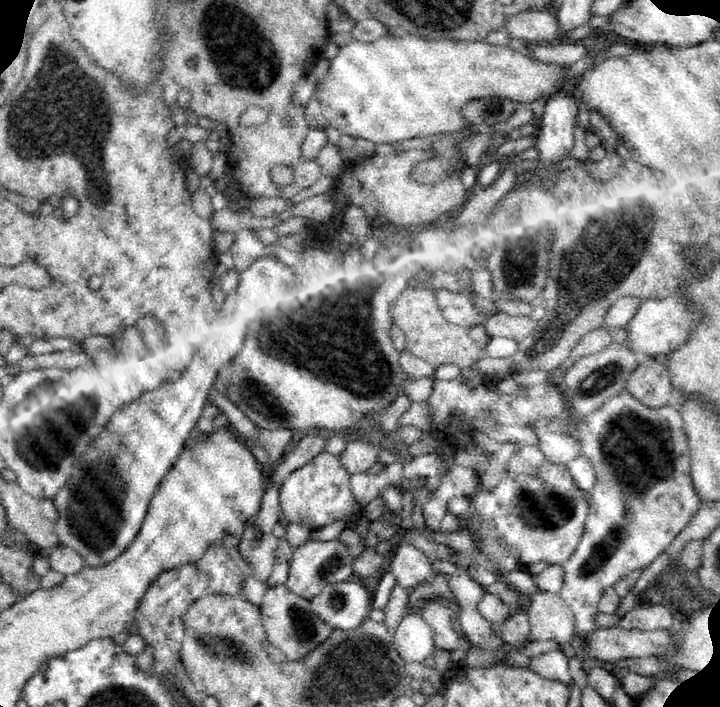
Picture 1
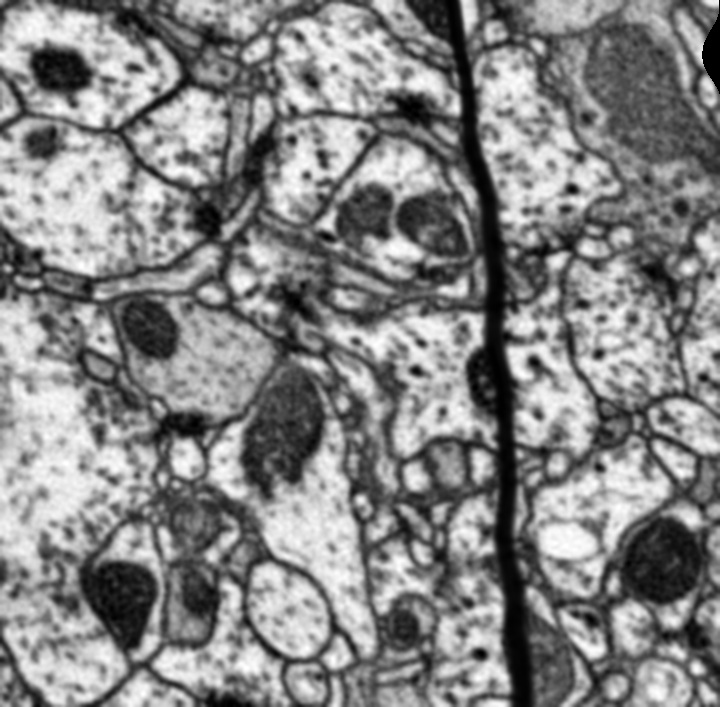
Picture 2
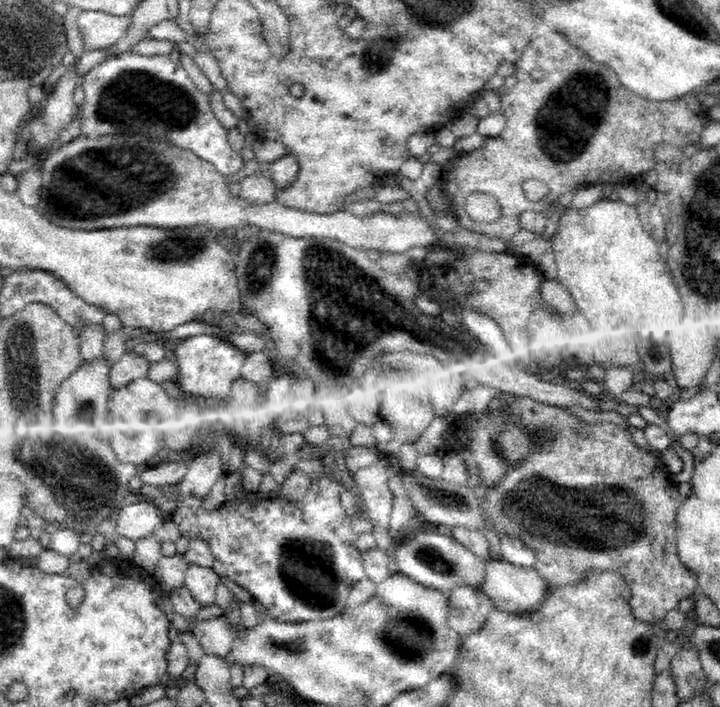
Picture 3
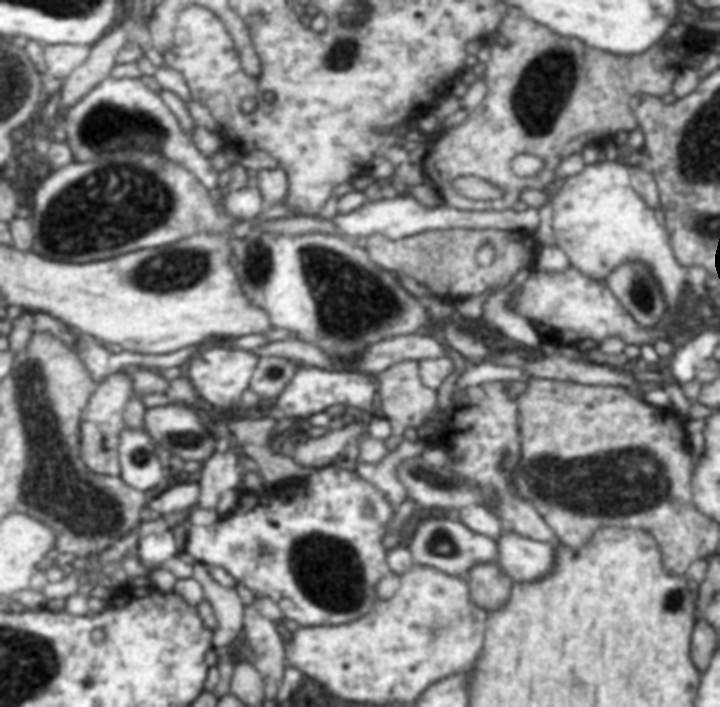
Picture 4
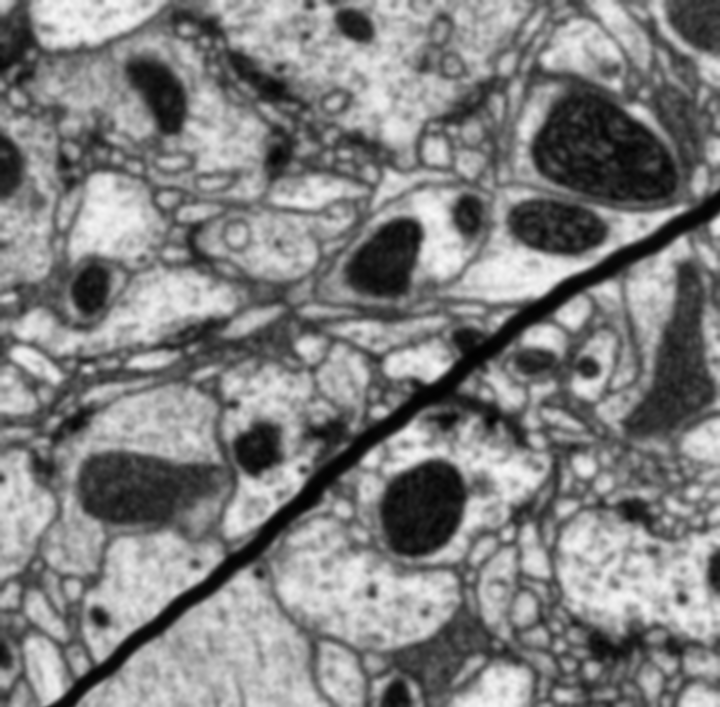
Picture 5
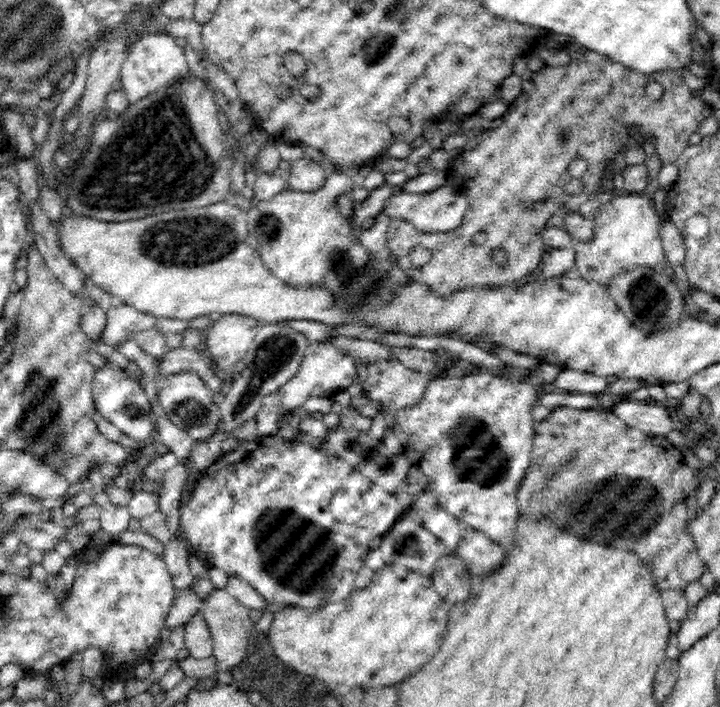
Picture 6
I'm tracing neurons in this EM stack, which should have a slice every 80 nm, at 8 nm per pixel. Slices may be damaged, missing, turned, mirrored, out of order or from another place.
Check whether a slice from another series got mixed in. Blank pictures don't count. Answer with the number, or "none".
2

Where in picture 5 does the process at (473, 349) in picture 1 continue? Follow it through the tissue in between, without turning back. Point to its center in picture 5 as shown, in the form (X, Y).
(343, 380)

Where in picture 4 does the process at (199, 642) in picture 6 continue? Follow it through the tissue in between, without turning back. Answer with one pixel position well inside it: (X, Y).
(247, 684)

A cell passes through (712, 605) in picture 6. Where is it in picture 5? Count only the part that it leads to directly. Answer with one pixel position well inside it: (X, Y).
(35, 608)

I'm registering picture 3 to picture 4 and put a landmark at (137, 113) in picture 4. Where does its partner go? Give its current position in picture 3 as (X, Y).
(163, 86)

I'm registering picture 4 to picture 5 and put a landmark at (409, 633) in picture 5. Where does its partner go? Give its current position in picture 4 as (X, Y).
(358, 681)

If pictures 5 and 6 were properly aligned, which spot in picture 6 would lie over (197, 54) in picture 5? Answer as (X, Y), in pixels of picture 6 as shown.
(536, 83)

